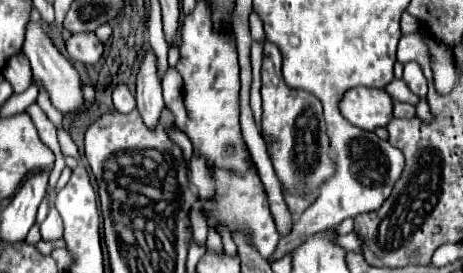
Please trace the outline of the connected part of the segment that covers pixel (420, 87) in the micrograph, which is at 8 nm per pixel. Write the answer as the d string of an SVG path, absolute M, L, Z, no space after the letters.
M414 62L404 64L404 82L416 96L420 96L420 98L426 96L426 78L422 74L422 68L418 68L418 64L414 64Z

